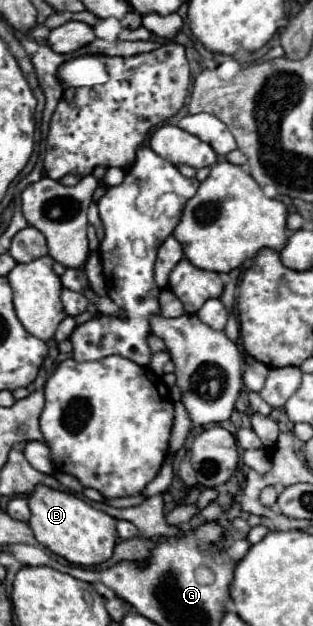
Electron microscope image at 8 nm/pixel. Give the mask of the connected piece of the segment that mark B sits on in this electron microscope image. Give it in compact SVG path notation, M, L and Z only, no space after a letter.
M37 486L35 492L29 496L29 510L31 510L29 526L35 538L43 546L47 546L53 554L63 556L67 562L77 566L95 566L111 558L113 548L119 540L115 530L117 520L89 506L75 494L51 490L47 486Z

